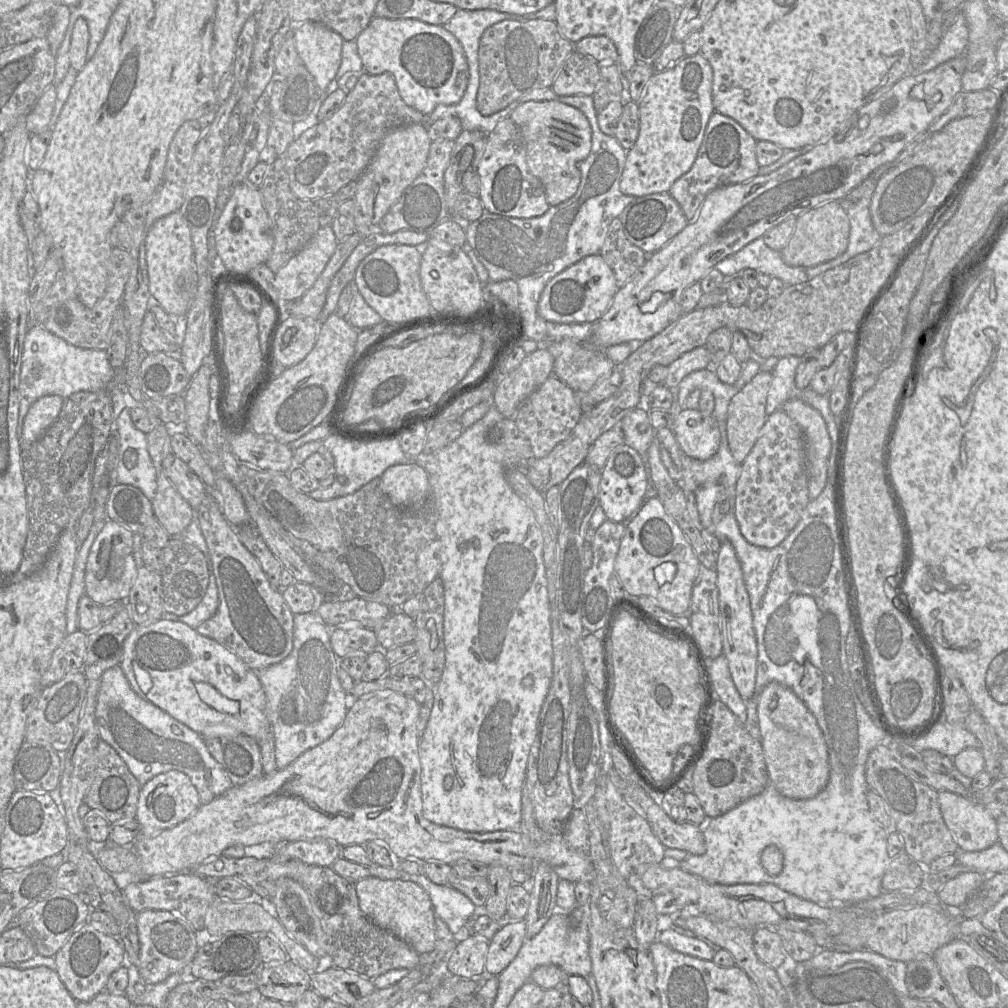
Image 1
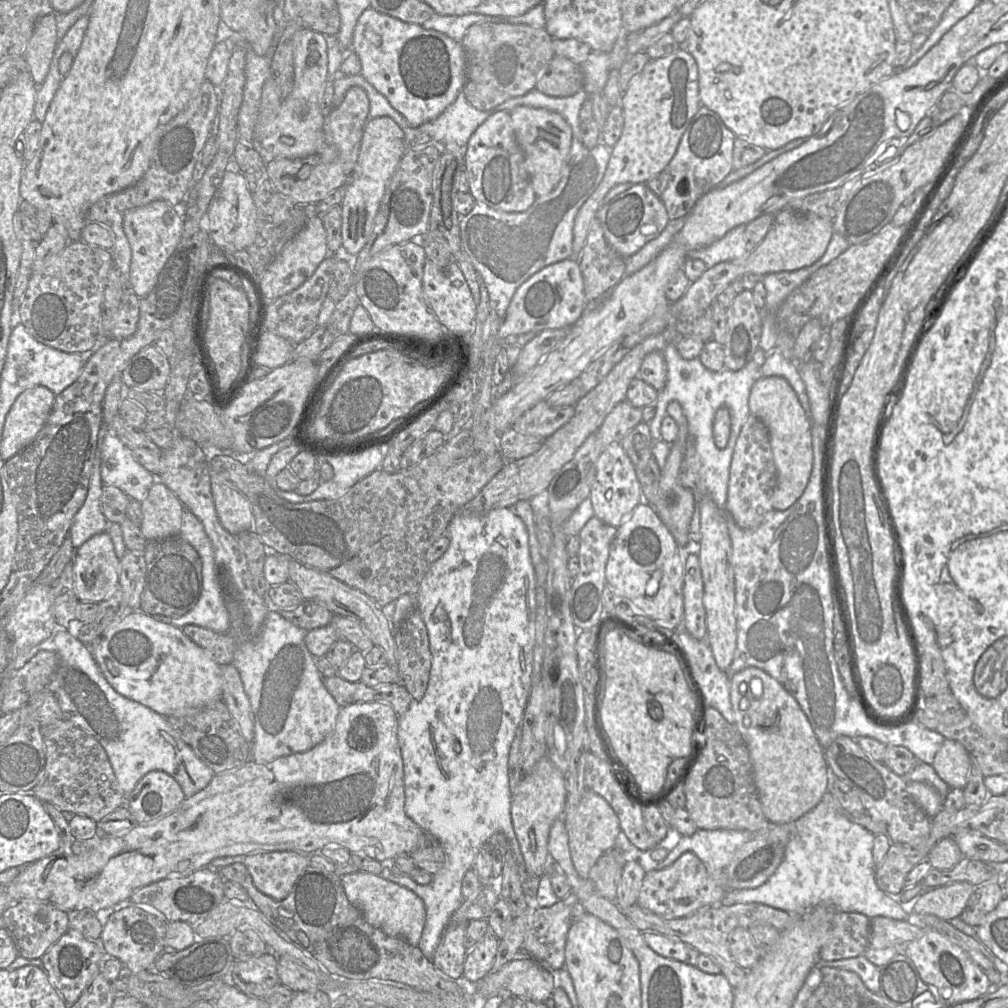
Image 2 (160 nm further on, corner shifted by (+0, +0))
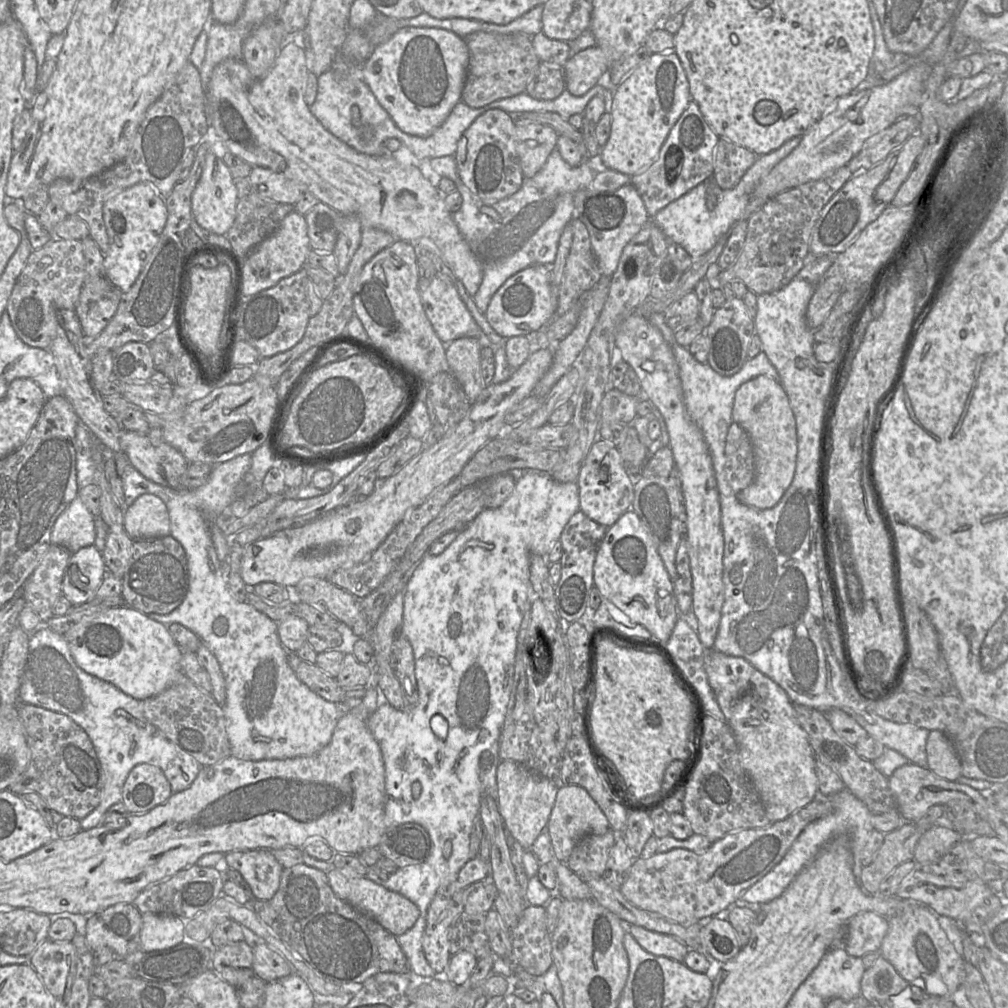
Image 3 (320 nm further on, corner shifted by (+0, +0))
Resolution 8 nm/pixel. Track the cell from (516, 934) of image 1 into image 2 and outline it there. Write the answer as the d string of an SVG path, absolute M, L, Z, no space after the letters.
M492 931L487 934L466 953L463 977L471 982L477 982L492 971L494 958L500 939Z

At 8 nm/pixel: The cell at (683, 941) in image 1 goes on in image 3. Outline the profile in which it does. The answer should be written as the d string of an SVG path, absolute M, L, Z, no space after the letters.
M625 925L637 943L647 952L656 956L665 956L683 961L689 948L670 935L647 930L637 925Z

